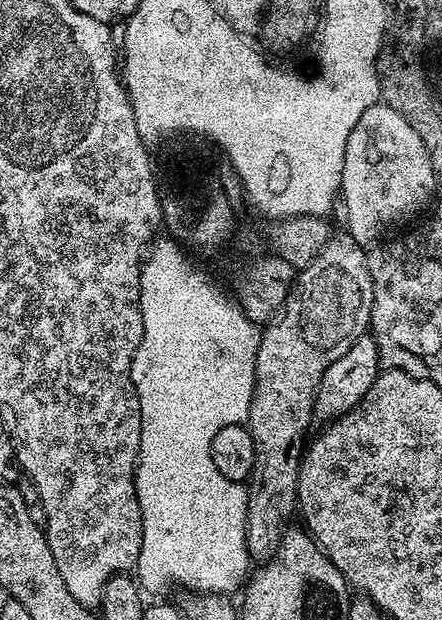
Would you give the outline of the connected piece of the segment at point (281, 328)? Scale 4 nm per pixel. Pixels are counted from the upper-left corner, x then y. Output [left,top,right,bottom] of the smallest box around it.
[245,231,373,562]

